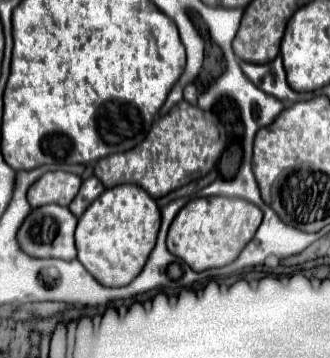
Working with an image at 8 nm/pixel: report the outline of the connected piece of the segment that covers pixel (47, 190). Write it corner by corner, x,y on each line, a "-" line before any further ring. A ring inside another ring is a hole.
46,172
38,182
30,186
28,202
32,208
40,208
46,204
68,206
80,190
80,176
70,172

